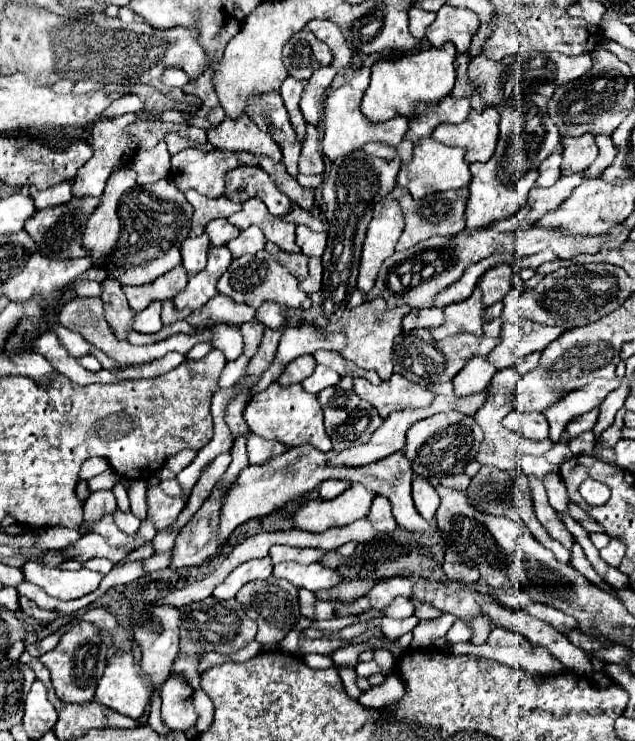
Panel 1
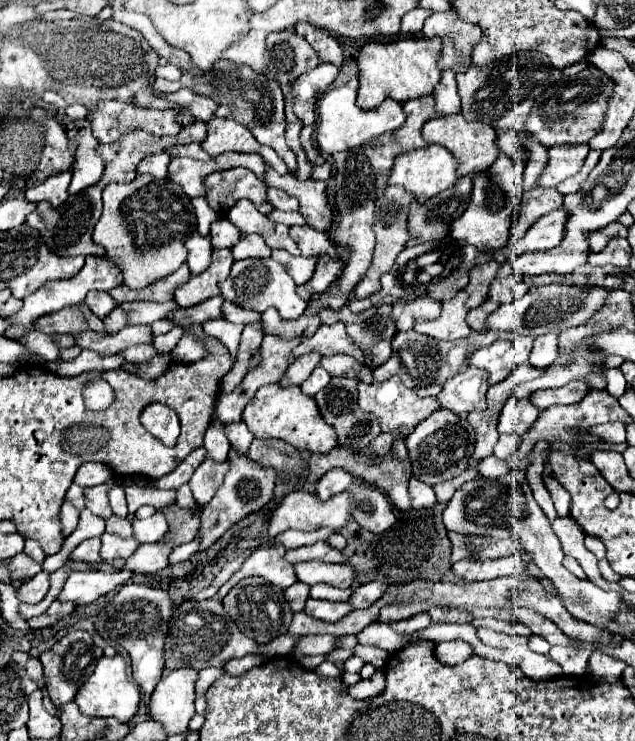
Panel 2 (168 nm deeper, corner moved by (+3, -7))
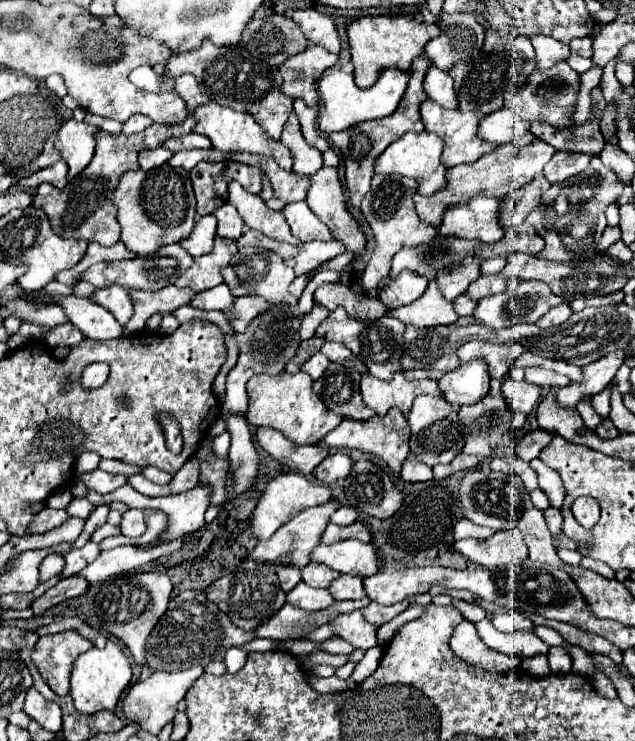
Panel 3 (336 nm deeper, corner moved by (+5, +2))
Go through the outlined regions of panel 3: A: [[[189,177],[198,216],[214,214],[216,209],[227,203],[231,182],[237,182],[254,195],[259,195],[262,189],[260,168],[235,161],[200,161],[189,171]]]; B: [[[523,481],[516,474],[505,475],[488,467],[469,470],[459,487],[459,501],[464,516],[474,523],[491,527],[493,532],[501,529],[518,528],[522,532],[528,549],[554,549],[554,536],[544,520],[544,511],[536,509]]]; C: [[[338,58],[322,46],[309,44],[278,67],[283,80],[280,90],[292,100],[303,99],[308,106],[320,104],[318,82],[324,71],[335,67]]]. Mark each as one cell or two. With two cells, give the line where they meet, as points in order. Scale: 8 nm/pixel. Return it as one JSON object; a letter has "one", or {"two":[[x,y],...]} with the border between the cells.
{"A":"one","B":"one","C":"one"}

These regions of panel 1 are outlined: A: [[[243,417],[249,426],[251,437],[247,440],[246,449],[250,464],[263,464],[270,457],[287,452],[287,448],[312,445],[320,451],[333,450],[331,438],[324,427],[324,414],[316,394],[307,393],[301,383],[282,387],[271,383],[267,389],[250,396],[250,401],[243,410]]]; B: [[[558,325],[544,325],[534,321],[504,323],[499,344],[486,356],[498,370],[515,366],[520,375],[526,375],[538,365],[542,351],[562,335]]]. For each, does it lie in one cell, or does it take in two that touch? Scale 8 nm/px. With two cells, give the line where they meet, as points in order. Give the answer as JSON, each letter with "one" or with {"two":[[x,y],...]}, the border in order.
{"A":{"two":[[252,434],[279,440],[287,447]]},"B":{"two":[[541,352],[538,350],[530,352],[520,357],[514,365]]}}

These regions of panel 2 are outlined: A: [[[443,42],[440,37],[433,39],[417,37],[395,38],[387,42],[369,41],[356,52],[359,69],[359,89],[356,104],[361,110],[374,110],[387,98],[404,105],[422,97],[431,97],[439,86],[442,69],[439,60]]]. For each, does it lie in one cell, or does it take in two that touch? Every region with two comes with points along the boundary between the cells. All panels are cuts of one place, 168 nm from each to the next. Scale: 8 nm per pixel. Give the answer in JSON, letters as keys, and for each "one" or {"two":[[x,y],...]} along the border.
{"A":"one"}

